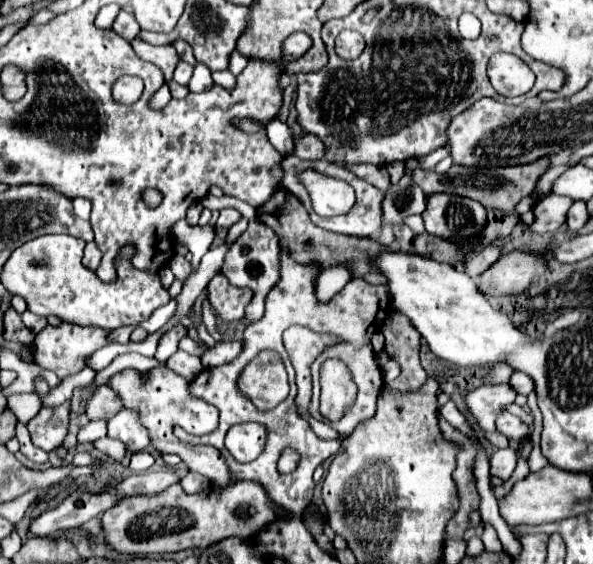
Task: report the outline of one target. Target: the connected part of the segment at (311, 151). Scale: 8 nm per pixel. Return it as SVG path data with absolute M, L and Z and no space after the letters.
M303 135L295 145L295 155L301 159L321 159L325 155L325 147L321 147L319 139L313 139L311 135Z

